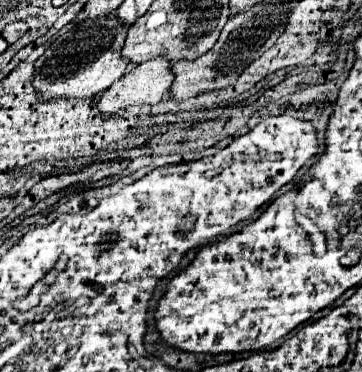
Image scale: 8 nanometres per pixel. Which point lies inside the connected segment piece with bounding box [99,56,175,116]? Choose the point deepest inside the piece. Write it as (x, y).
(147, 83)

